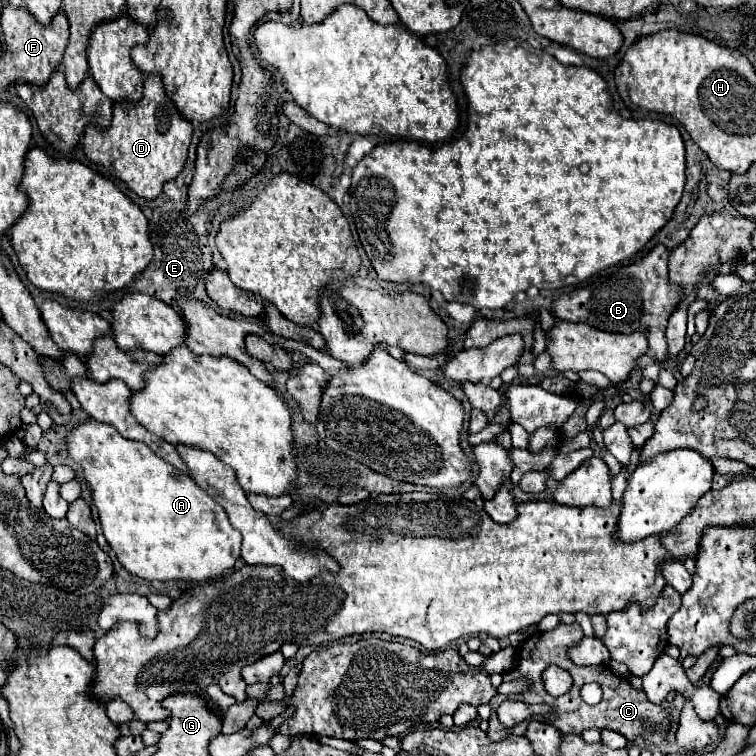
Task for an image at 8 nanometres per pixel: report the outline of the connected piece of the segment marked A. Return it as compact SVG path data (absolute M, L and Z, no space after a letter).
M87 418L67 432L65 446L69 458L83 468L85 482L91 488L93 502L99 510L101 530L111 550L131 574L161 582L203 582L217 578L235 566L241 548L241 534L229 524L223 508L187 474L181 474L167 462L161 462L161 458L155 456L143 442L127 440L113 426Z

